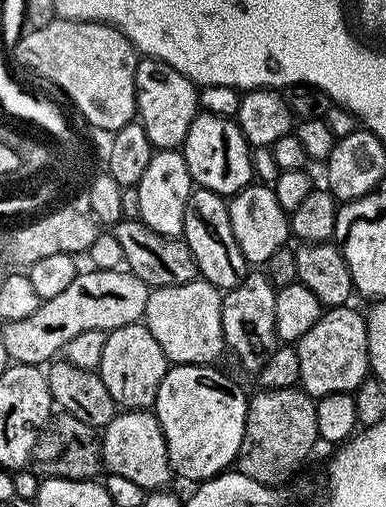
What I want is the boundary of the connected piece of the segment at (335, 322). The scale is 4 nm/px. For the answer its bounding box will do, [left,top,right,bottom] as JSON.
[296,304,370,399]

